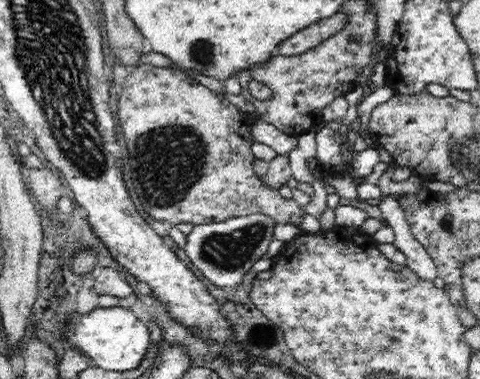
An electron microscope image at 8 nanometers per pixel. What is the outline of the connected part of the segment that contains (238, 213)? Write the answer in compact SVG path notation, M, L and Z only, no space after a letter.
M141 63L129 71L117 106L121 133L130 157L132 187L140 203L144 203L144 211L150 211L155 220L169 222L173 226L180 223L198 226L264 213L271 215L276 225L302 224L305 209L301 209L296 200L284 198L278 191L266 187L254 172L255 158L251 150L254 141L249 129L255 116L240 111L224 95L216 94L184 70Z

